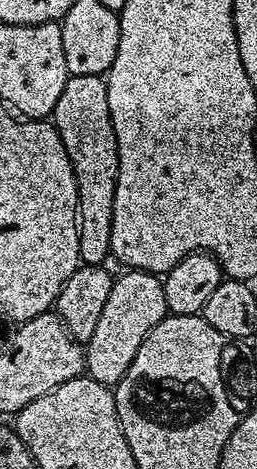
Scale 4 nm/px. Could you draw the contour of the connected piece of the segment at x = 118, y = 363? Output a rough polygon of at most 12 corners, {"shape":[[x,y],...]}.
{"shape":[[160,276],[112,282],[86,374],[114,388],[169,314]]}

